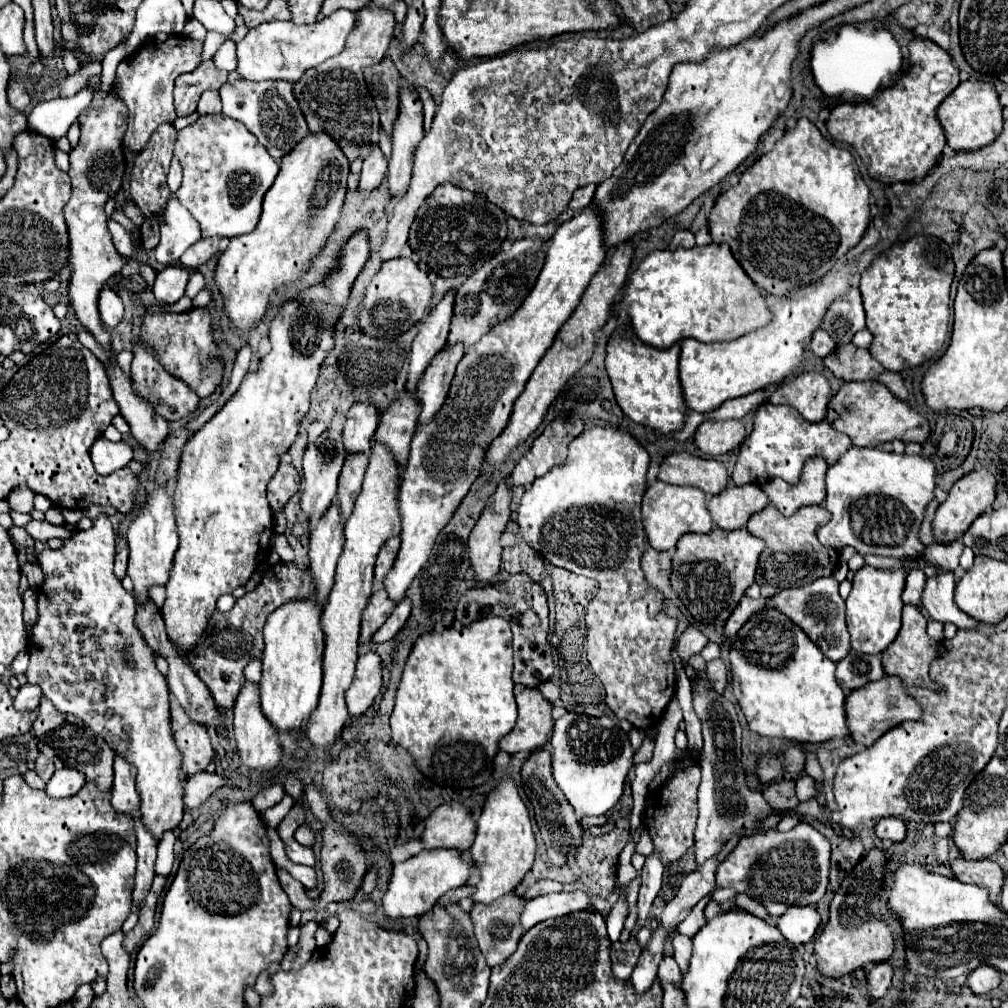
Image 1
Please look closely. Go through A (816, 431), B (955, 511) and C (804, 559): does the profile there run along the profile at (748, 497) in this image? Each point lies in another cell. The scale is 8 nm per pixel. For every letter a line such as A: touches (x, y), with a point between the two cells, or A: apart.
A: touches (745, 484)
B: apart
C: touches (754, 513)

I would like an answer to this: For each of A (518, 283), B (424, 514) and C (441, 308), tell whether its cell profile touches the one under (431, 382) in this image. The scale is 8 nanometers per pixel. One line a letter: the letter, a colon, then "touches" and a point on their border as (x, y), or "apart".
A: touches (457, 341)
B: touches (446, 393)
C: touches (427, 366)

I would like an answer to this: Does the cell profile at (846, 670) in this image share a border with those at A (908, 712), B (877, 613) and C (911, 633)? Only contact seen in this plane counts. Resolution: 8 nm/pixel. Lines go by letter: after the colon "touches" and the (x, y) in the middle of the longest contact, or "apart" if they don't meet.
A: touches (865, 684)
B: touches (865, 653)
C: touches (882, 665)

